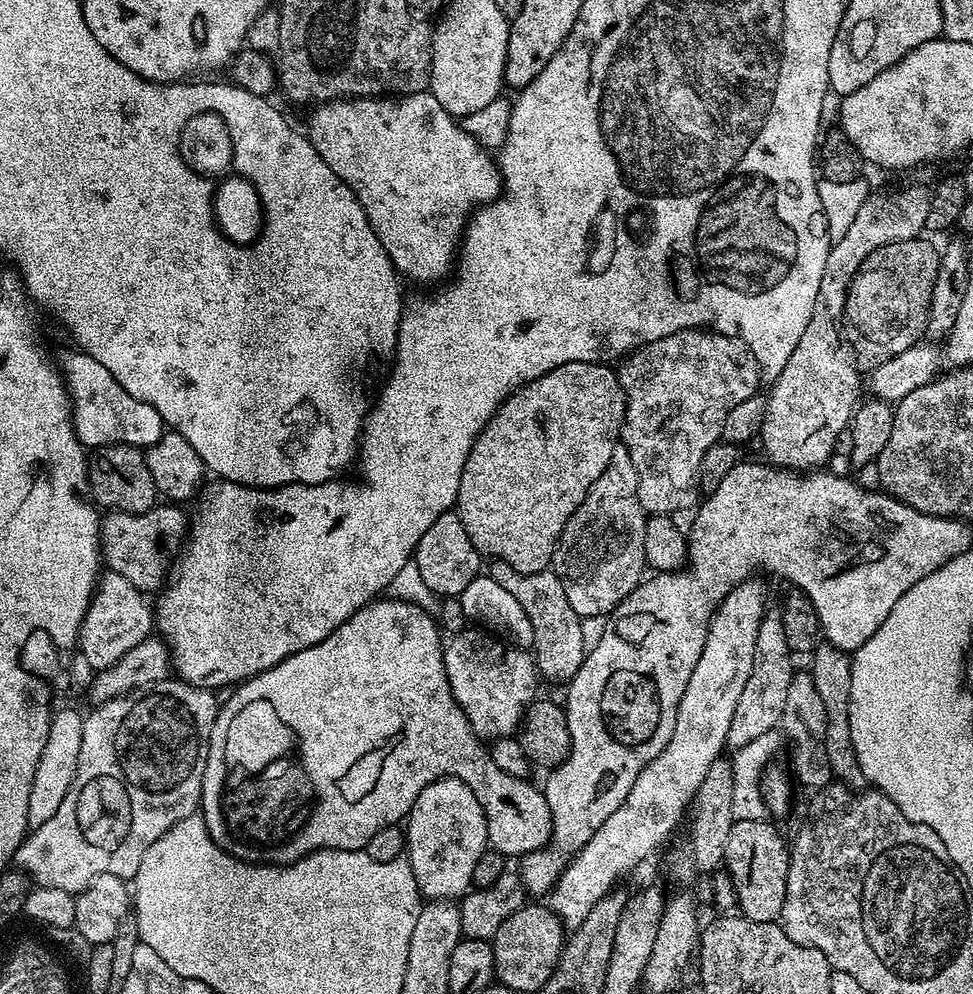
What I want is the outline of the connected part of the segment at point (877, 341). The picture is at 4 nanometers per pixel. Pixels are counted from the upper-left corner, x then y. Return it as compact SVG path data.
M924 239L878 246L878 250L862 262L860 271L850 282L844 330L852 343L857 368L871 370L882 366L882 362L890 362L890 358L902 354L902 350L914 346L925 335L941 253Z

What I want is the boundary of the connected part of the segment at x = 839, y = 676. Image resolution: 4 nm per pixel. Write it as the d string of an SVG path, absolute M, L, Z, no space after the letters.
M822 642L813 649L809 672L814 678L814 686L821 695L826 711L826 734L823 735L823 746L826 758L829 759L833 777L853 791L861 791L867 787L867 780L858 766L857 752L854 750L853 739L850 738L849 696L851 679L853 678L852 662L849 653L842 651L833 644Z

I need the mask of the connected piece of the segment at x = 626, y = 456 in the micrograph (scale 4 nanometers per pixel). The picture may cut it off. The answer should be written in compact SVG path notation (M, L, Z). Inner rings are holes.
M620 442L598 482L590 486L582 506L566 522L550 565L562 582L562 590L566 590L566 602L581 618L615 613L617 606L642 583L646 576L645 539L646 513L638 502L638 474L626 446Z

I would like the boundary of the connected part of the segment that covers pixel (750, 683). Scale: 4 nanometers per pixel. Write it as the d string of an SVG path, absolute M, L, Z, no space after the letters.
M765 611L758 626L758 642L754 642L754 670L750 670L750 678L746 678L746 686L742 686L742 695L738 697L738 706L734 706L727 742L729 749L743 750L754 738L773 731L783 721L786 693L794 675L792 659L794 653L786 642L779 611Z

